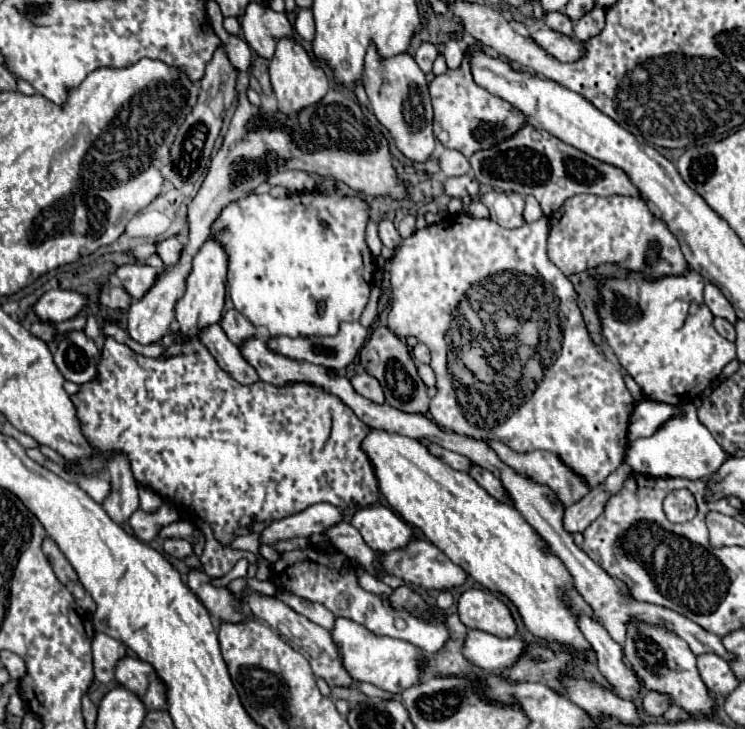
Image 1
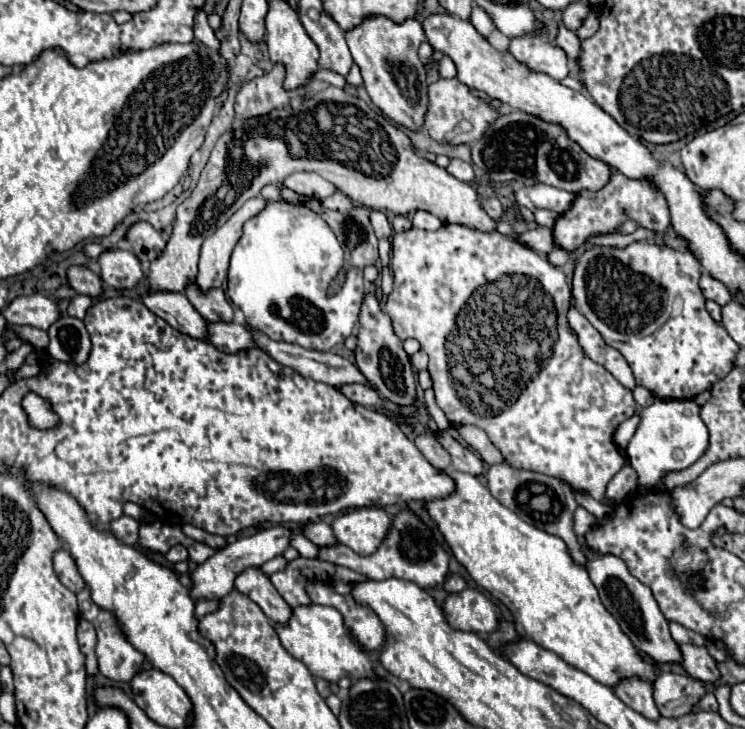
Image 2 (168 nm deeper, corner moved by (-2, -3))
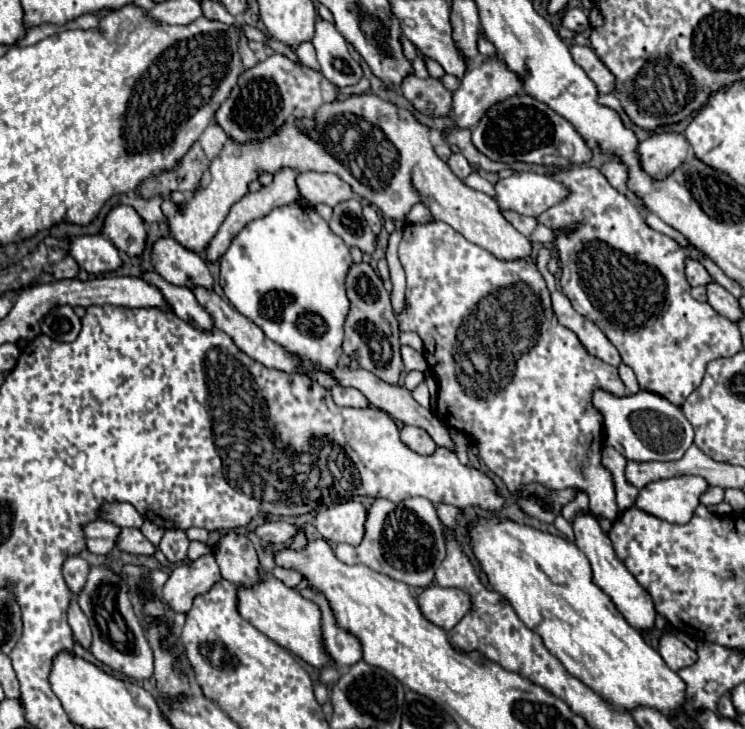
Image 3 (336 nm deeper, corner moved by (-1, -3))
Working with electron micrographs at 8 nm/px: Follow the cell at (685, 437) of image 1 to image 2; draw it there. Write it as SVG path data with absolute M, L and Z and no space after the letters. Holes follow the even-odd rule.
M661 400L647 408L639 410L641 424L637 424L637 432L633 440L629 440L625 456L627 462L637 470L641 486L655 486L663 482L663 476L673 470L689 468L695 460L703 456L709 446L709 432L703 420L699 418L699 406L695 400Z

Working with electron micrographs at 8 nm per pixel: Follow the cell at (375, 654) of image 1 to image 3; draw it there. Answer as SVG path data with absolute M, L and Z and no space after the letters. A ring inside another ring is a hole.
M264 576L256 588L238 588L238 612L262 634L278 642L282 648L290 650L294 656L302 658L314 668L326 668L332 664L330 654L324 648L322 640L322 614L320 608L300 596L300 592L286 588L280 580Z

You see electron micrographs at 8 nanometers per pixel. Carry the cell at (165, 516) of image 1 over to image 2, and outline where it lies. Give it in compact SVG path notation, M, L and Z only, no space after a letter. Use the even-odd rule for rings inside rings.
M121 516L121 518L117 518L117 520L113 520L109 526L107 526L107 530L113 534L113 536L117 536L123 544L129 544L129 546L135 546L137 544L137 530L139 530L139 522L137 520L133 520L133 518L129 518L129 516Z

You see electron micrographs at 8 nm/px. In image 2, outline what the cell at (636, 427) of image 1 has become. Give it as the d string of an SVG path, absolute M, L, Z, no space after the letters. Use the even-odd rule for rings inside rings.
M635 414L633 418L629 418L629 420L625 420L623 424L619 424L619 428L617 428L617 432L613 434L613 442L617 444L617 440L623 440L621 444L625 444L625 448L627 448L627 444L629 444L629 440L631 440L631 436L633 436L633 432L635 432L635 428L637 428L637 422L639 422L639 416Z

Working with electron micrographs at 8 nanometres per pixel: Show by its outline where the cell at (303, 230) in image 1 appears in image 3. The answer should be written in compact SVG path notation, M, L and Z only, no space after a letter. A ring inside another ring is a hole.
M286 204L274 208L264 218L252 220L230 244L220 258L220 286L228 302L244 316L248 316L270 340L284 344L288 352L308 356L322 368L334 368L342 356L344 322L350 310L346 296L346 274L352 266L348 246L328 228L326 220L310 206Z

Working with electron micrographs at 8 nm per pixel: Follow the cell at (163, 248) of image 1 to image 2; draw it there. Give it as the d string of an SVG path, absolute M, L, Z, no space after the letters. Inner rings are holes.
M135 222L125 234L125 240L133 246L133 254L139 258L145 276L149 273L151 260L155 260L165 248L165 240L149 222Z

